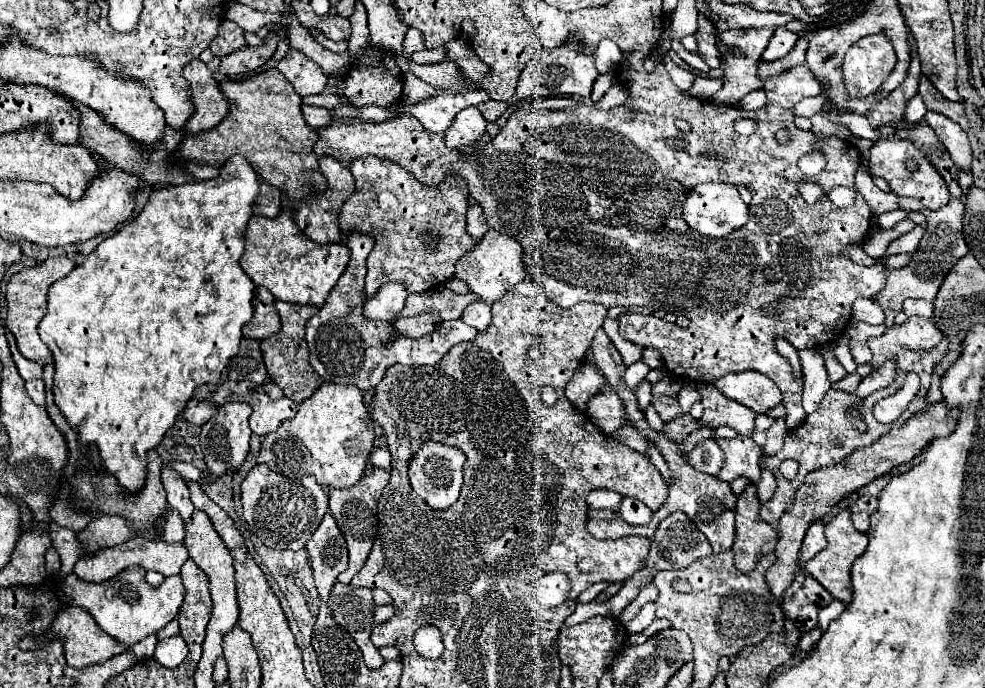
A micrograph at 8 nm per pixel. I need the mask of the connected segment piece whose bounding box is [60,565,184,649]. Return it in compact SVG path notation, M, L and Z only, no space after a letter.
M134 565L112 577L112 581L104 581L98 585L90 581L80 581L80 577L70 573L60 585L60 599L66 605L76 603L78 607L88 609L88 613L110 637L130 649L144 637L158 633L166 623L170 623L178 615L178 609L184 601L184 585L180 575L165 577L162 585L152 587L146 583L144 573L144 567Z

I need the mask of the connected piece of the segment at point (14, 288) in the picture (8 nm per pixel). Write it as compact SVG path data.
M52 257L46 259L44 263L24 269L20 273L16 273L6 289L6 301L8 301L8 317L6 317L6 327L14 333L16 337L16 345L20 349L20 353L26 359L36 361L38 365L50 365L52 363L52 353L50 349L42 343L42 339L38 337L38 323L44 317L44 309L46 309L46 293L50 289L50 285L62 277L66 277L72 269L76 267L76 263L68 257Z

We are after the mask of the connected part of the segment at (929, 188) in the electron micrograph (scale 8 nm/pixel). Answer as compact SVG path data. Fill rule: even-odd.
M890 135L879 138L876 147L872 147L872 157L870 157L870 165L872 165L872 175L880 175L890 183L891 189L894 189L896 195L906 195L906 197L916 197L922 201L922 205L928 209L942 209L944 205L948 205L950 201L950 193L948 187L944 185L944 177L940 177L940 173L930 164L924 151L920 151L912 141ZM906 159L916 159L918 161L918 170L916 173L906 169Z

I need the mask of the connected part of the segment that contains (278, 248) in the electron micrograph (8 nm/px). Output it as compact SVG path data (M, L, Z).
M282 211L274 219L254 215L248 221L246 247L240 257L240 267L258 287L266 287L280 301L322 307L348 261L350 249L344 243L316 245L314 241L308 241L308 237L300 233L292 215Z

